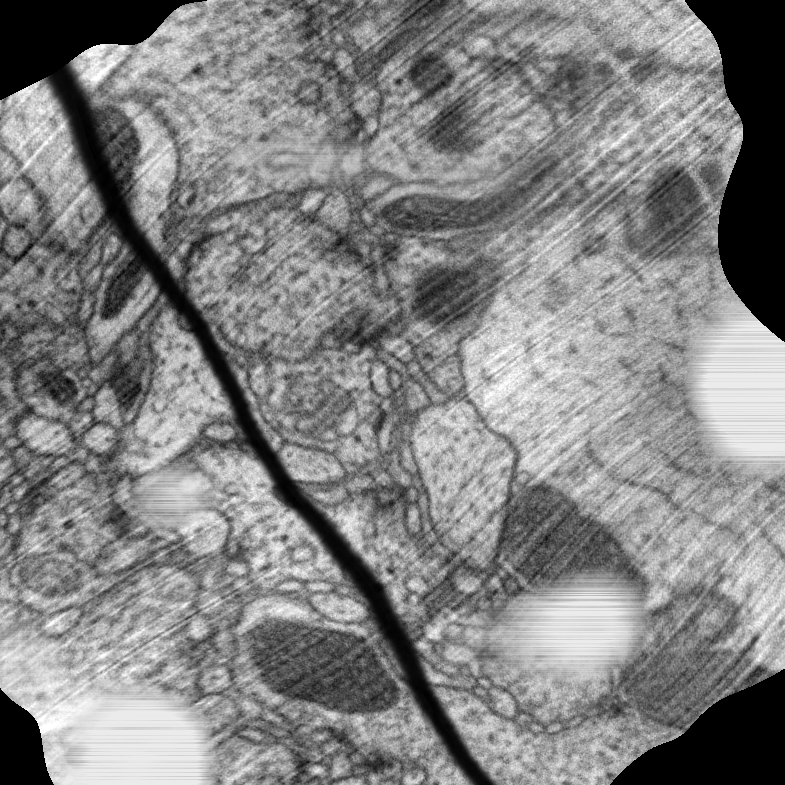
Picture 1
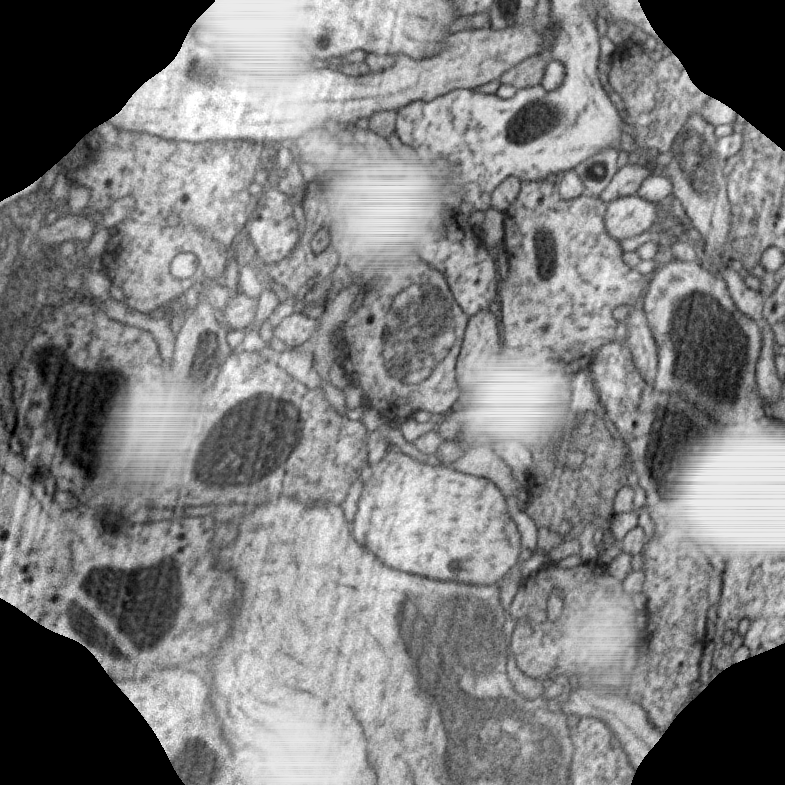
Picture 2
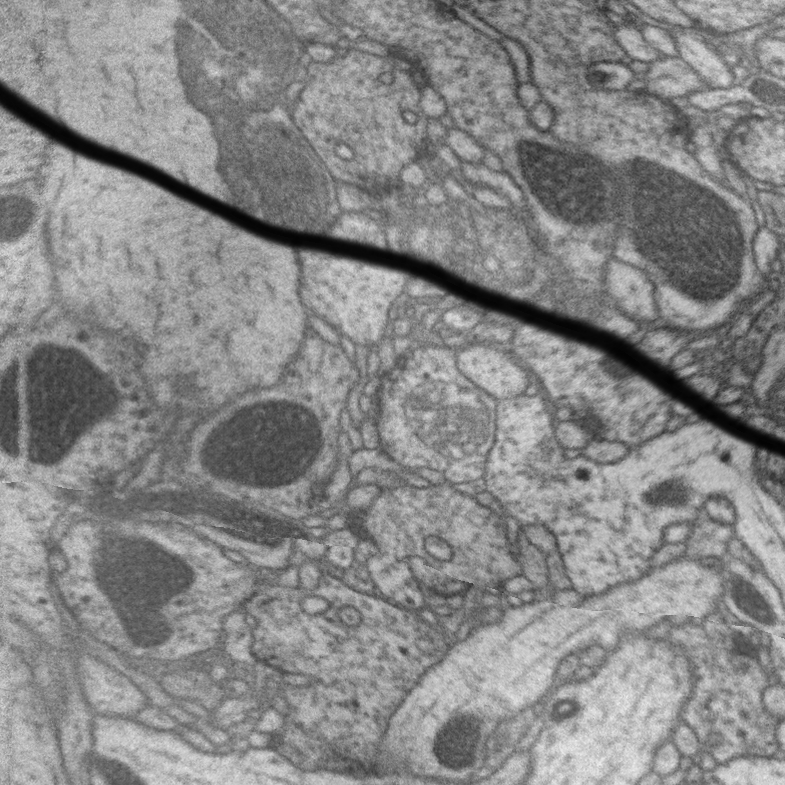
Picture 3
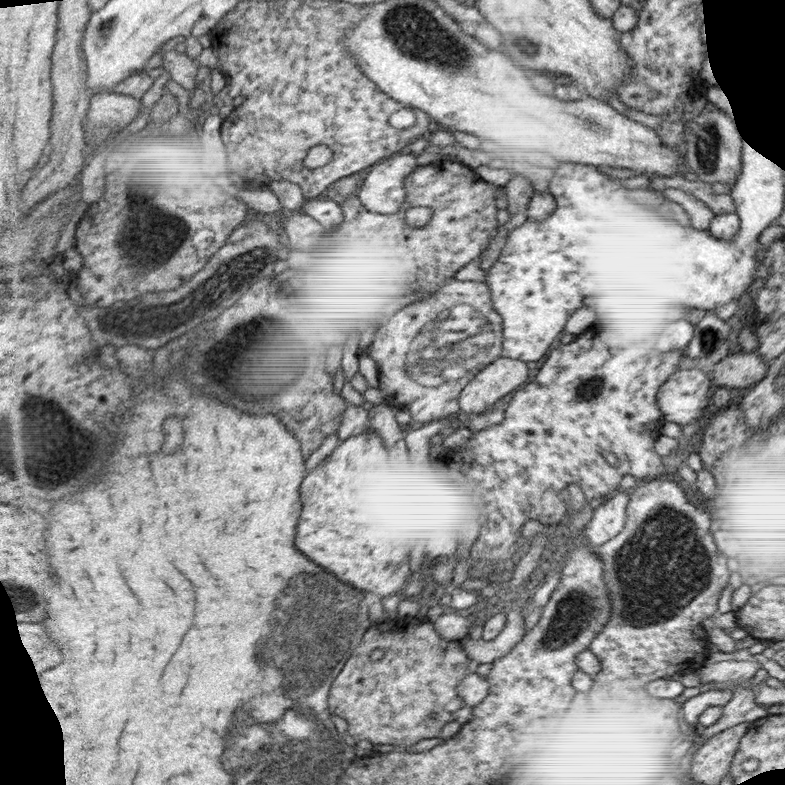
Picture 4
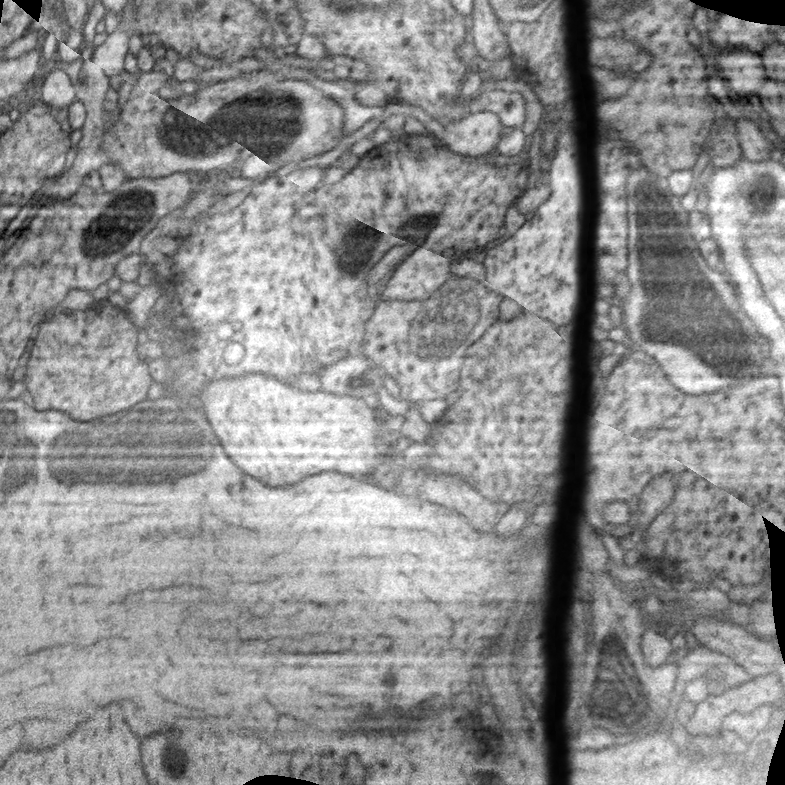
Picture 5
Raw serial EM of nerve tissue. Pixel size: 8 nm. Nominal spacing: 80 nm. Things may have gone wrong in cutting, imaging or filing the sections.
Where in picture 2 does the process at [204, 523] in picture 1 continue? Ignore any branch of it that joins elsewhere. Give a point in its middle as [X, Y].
[624, 218]

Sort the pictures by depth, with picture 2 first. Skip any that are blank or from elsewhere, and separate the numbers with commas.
2, 3, 4, 1, 5

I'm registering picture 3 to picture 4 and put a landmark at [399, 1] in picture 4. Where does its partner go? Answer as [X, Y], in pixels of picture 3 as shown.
[453, 769]

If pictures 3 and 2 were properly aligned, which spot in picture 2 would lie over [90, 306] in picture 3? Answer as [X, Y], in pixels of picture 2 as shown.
[209, 643]

